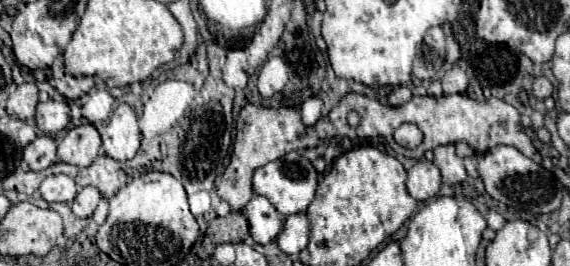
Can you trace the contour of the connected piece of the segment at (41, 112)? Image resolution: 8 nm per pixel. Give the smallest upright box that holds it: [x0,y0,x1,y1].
[35,100,71,132]

